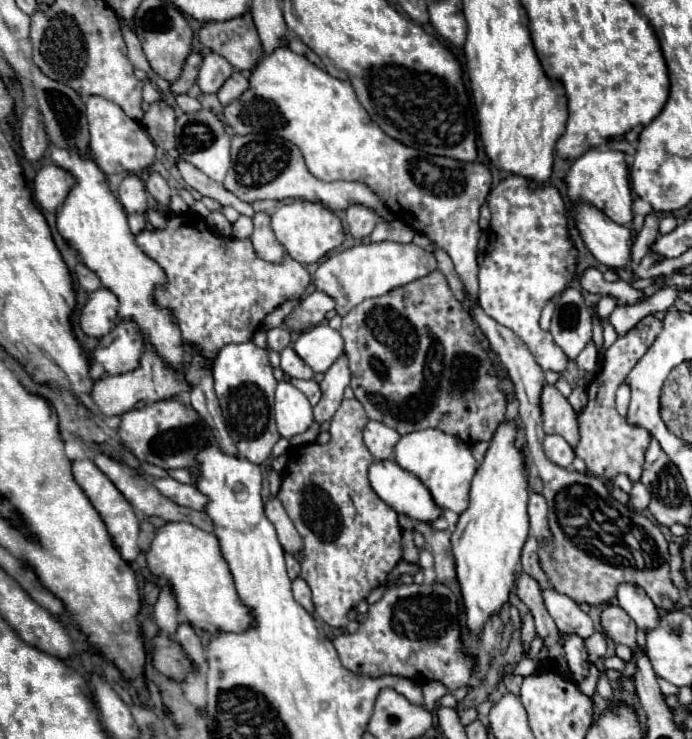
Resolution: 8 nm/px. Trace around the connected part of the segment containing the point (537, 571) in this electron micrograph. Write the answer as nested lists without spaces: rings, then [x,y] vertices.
[[[527,537],[527,541],[525,541],[525,547],[523,547],[523,553],[521,553],[521,569],[525,571],[525,573],[529,573],[529,575],[533,575],[539,583],[541,583],[541,587],[543,589],[547,589],[549,587],[549,583],[547,583],[547,579],[545,579],[545,573],[541,571],[541,567],[539,567],[539,559],[537,559],[537,547],[539,547],[539,543],[535,541],[535,537]]]

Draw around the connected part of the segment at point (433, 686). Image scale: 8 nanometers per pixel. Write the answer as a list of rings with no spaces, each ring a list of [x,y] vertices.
[[[427,681],[427,683],[423,685],[425,707],[427,707],[429,711],[435,711],[437,699],[441,699],[445,693],[449,693],[449,691],[447,691],[447,687],[445,687],[443,683],[439,683],[439,681]]]

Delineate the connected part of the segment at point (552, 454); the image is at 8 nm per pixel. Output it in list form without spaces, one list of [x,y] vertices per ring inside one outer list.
[[[545,435],[543,451],[549,457],[549,461],[553,461],[559,467],[571,467],[575,459],[573,447],[561,435]]]

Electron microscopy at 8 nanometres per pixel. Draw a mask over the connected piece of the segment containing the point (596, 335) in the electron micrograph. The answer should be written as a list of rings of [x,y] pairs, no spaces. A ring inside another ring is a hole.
[[[593,315],[593,341],[597,345],[597,351],[599,351],[599,361],[603,359],[601,357],[601,351],[603,351],[603,327],[601,327],[601,321],[597,315]]]

